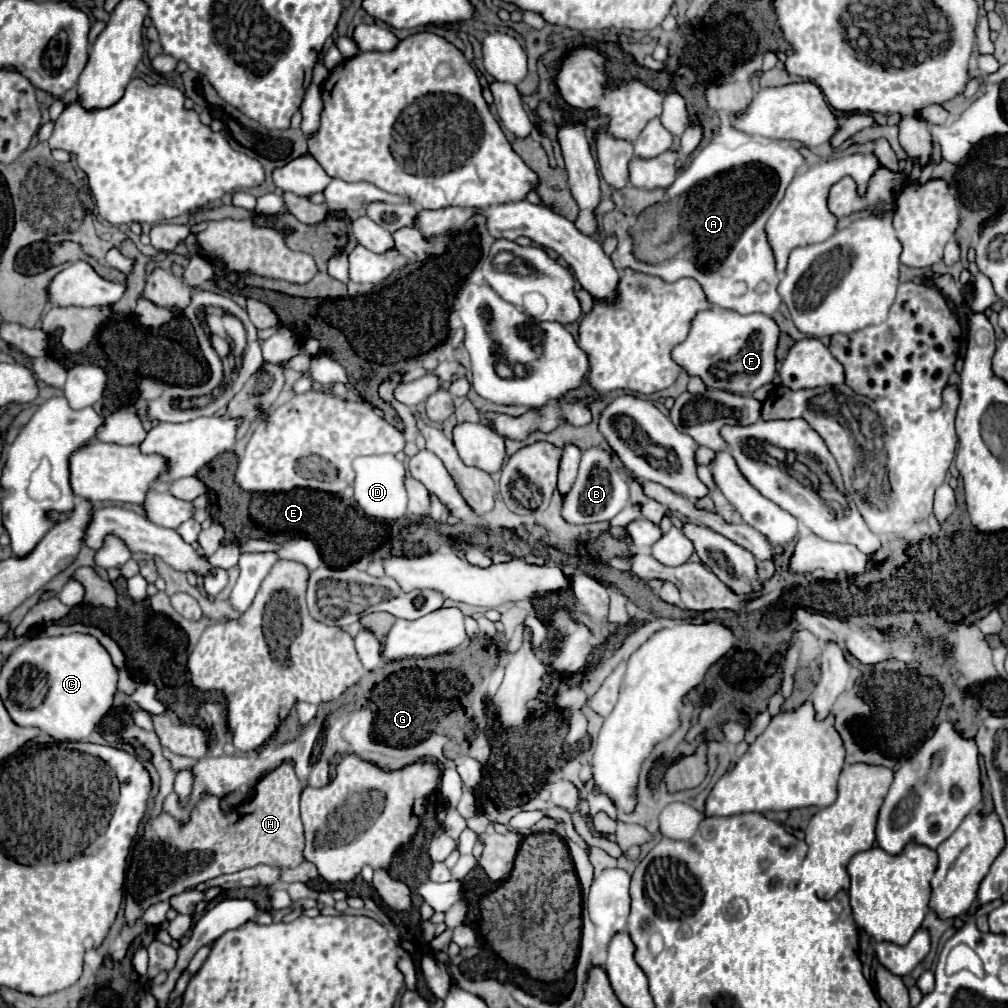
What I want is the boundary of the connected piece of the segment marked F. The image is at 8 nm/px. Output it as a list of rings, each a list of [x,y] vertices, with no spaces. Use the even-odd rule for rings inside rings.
[[[713,306],[695,314],[687,338],[673,346],[671,358],[689,376],[701,378],[707,388],[733,394],[753,394],[763,384],[769,384],[777,372],[775,350],[779,334],[779,324],[767,314],[755,312],[741,316],[735,310]]]

